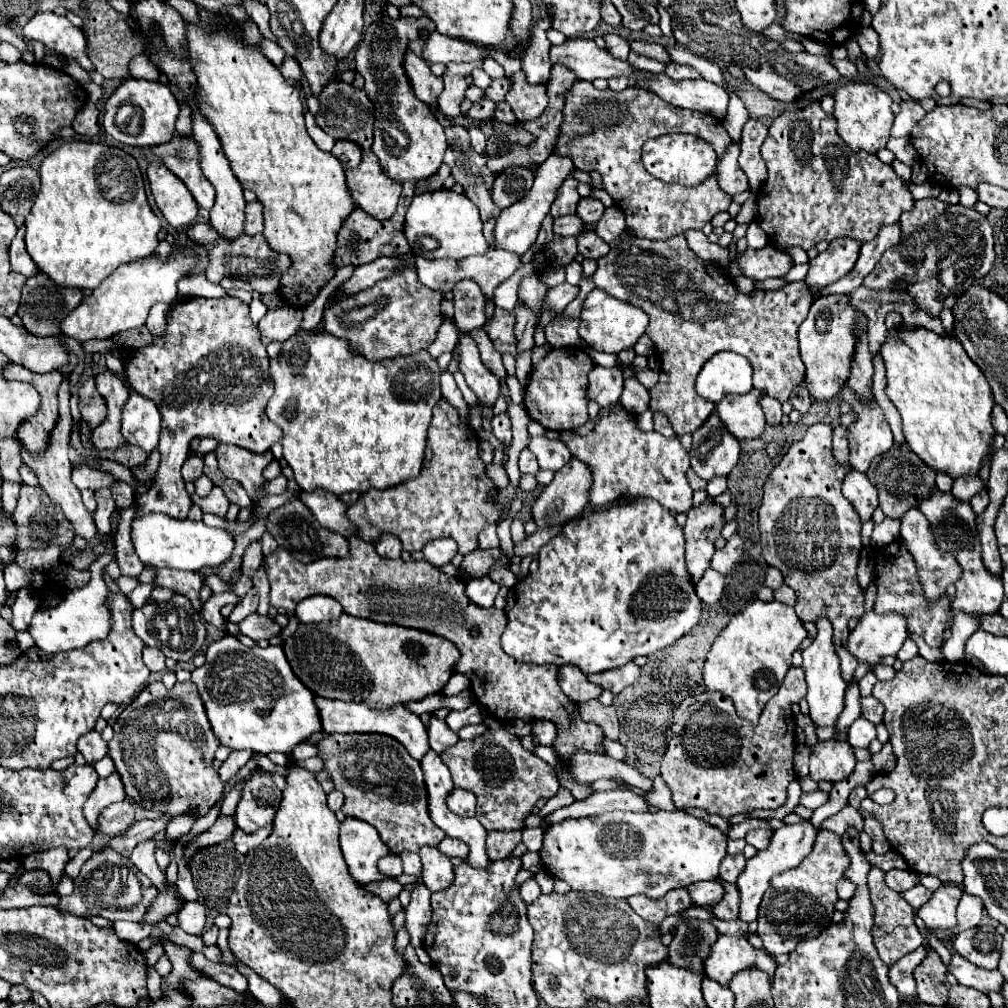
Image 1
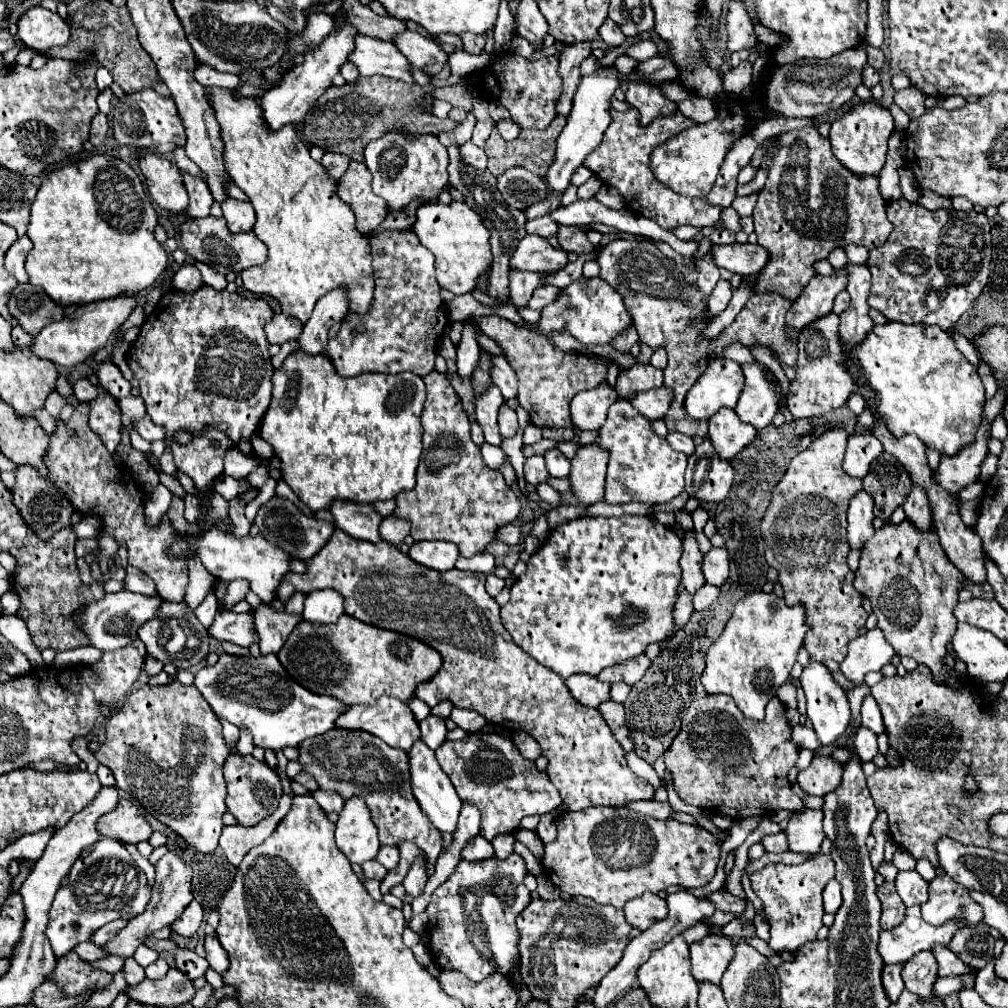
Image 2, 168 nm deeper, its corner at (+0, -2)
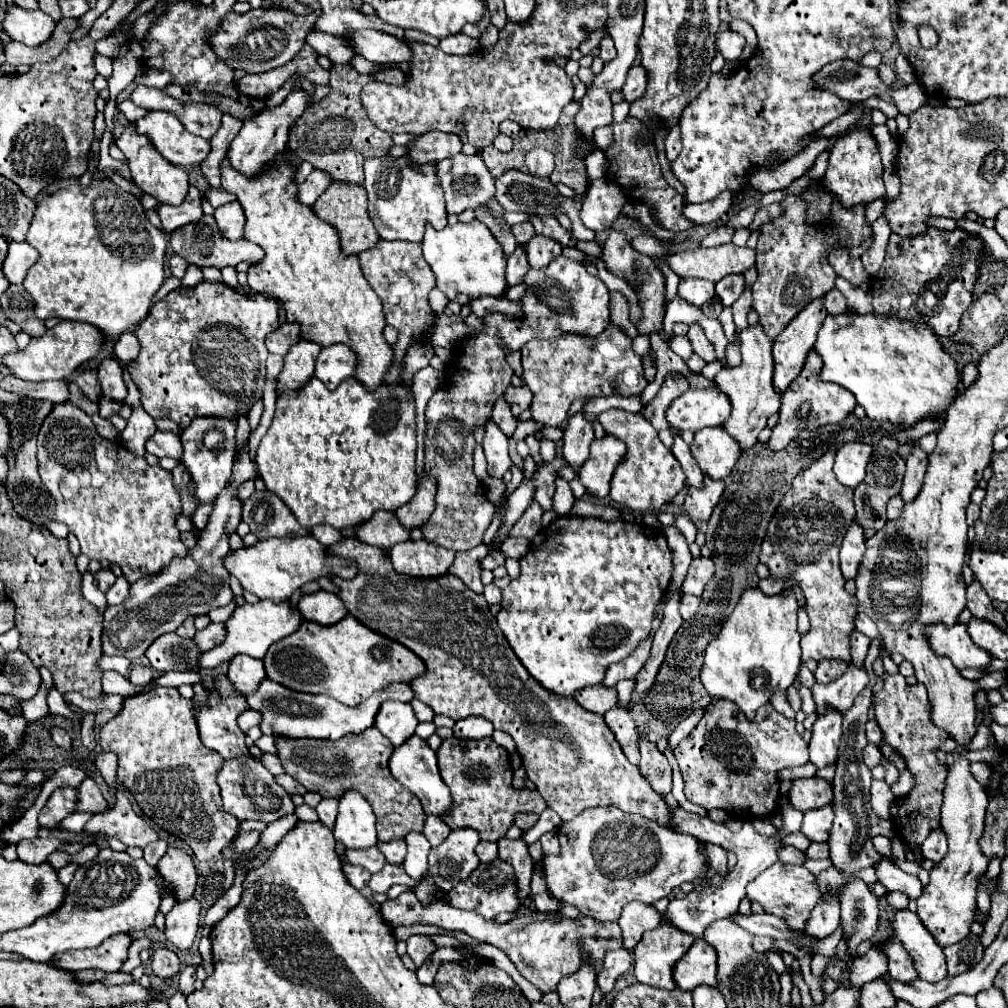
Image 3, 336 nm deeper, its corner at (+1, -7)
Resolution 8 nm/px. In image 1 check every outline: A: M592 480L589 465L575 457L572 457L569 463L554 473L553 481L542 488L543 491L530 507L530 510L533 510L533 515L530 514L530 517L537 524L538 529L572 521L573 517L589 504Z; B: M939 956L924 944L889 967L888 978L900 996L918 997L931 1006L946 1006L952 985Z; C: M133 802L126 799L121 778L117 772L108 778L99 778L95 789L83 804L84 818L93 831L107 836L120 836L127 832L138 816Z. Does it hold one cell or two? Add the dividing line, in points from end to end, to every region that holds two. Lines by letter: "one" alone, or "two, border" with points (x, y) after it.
A: one
B: two, border (928, 947), (924, 958), (912, 971), (916, 996)
C: two, border (126, 799), (110, 803), (100, 812), (97, 816), (98, 830)

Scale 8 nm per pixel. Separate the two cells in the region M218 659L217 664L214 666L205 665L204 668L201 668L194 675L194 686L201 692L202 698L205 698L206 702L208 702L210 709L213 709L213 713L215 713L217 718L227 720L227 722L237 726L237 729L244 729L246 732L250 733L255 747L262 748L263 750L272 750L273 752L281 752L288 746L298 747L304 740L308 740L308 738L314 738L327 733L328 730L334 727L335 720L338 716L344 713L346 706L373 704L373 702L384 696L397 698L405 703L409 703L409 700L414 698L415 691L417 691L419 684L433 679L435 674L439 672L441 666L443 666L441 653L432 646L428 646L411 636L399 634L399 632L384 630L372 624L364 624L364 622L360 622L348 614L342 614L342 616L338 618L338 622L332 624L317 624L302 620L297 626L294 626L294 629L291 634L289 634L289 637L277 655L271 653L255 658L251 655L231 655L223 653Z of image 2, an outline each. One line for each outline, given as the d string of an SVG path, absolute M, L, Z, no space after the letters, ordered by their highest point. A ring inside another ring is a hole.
M342 614L338 622L332 624L317 624L302 620L294 626L276 656L290 677L294 678L300 686L315 694L333 697L346 706L373 704L384 696L409 703L409 700L414 698L419 684L433 679L443 666L441 653L432 646L399 632L364 624L348 614Z
M223 653L219 656L217 660L217 664L214 666L204 666L194 675L194 686L197 687L197 690L201 692L202 698L205 698L206 702L208 702L210 709L213 709L213 713L217 718L221 720L227 720L234 726L237 726L237 729L244 729L246 732L250 733L250 737L252 737L253 745L257 748L262 748L263 750L272 750L273 752L281 752L283 749L289 747L298 747L301 745L304 740L308 740L308 738L314 738L321 734L327 733L328 730L331 730L334 727L335 720L341 713L344 713L346 708L346 704L343 704L341 701L337 701L333 697L324 696L321 694L315 694L300 686L298 682L295 681L294 678L290 677L290 674L287 673L284 666L281 665L279 658L277 658L276 654L267 654L260 655L256 658L251 655L231 655L227 653Z

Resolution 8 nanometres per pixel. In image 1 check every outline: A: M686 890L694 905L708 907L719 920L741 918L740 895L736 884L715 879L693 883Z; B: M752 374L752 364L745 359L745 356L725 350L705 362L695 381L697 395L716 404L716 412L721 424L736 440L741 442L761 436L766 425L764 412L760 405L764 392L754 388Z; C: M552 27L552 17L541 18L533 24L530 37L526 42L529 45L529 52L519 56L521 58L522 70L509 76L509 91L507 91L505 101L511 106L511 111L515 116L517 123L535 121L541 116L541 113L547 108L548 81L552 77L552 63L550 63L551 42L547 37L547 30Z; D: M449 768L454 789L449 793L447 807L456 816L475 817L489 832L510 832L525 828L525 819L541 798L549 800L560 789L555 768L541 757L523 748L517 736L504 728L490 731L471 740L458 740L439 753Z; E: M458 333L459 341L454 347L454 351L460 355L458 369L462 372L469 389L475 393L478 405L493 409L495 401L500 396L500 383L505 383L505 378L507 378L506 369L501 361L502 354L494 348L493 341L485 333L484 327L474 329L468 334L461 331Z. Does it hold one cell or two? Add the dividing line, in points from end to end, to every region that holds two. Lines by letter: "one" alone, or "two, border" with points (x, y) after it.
A: two, border (718, 879), (724, 888), (724, 895), (709, 908)
B: two, border (753, 389), (741, 394), (727, 394), (716, 404)
C: two, border (522, 70), (525, 78), (531, 83), (547, 83)
D: two, border (454, 788), (461, 787), (474, 795), (476, 800), (474, 816)
E: two, border (470, 333), (480, 361), (500, 382)

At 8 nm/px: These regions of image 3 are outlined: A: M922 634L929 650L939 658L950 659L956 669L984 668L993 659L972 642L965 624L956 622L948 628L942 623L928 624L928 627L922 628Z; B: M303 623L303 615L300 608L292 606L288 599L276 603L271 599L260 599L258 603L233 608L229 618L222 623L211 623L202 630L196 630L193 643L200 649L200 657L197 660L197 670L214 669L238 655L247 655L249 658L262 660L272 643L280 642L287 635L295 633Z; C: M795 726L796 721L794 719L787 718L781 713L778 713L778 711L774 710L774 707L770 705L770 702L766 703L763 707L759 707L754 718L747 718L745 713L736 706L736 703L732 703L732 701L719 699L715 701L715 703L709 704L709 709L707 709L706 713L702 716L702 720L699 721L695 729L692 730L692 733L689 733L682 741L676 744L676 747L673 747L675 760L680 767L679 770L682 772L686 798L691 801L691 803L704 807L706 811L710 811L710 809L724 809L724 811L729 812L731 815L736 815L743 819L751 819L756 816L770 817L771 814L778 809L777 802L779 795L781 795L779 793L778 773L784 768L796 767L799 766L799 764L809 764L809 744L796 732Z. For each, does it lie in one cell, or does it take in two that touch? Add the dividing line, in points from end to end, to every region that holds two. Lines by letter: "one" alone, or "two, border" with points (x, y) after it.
A: one
B: two, border (223, 624), (224, 637), (218, 643), (201, 652)
C: one

